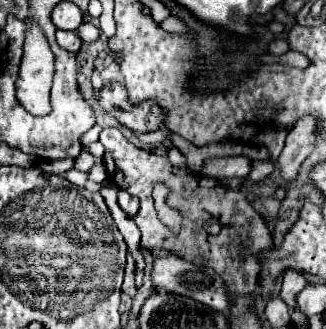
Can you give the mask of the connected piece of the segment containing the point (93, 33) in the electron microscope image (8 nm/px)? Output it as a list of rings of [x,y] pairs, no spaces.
[[[84,22],[76,32],[78,32],[78,36],[80,36],[82,42],[86,44],[96,41],[100,36],[100,28],[96,28],[90,22]]]

